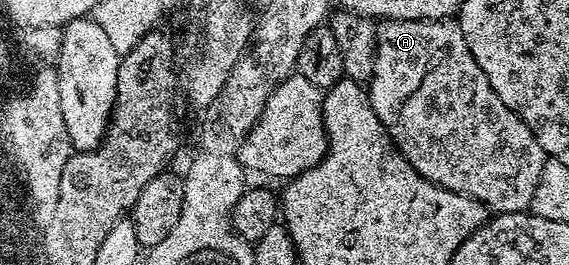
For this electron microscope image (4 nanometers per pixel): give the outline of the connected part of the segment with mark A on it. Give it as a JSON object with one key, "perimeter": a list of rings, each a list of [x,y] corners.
{"perimeter":[[[453,17],[379,21],[374,74],[368,83],[368,93],[380,124],[384,124],[396,149],[420,176],[432,180],[432,184],[475,198],[494,214],[521,214],[530,210],[536,184],[548,161],[546,153],[518,121],[518,114],[496,96]]]}

